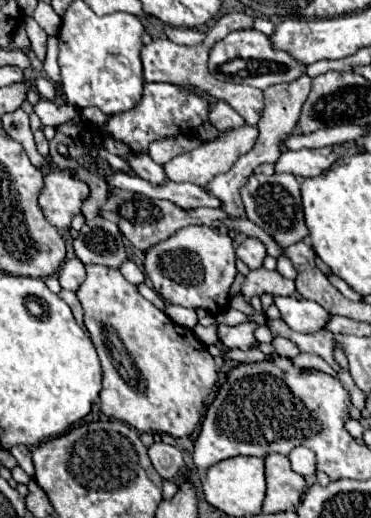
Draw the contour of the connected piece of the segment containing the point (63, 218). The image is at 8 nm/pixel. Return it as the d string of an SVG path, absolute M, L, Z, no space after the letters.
M51 170L39 192L39 208L43 210L45 220L63 230L71 226L71 218L79 214L81 200L89 194L89 188L75 180L69 172Z

